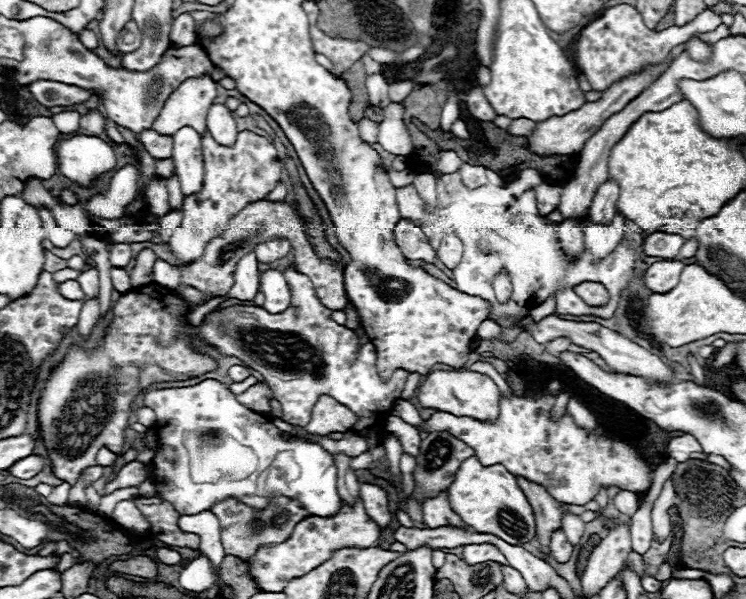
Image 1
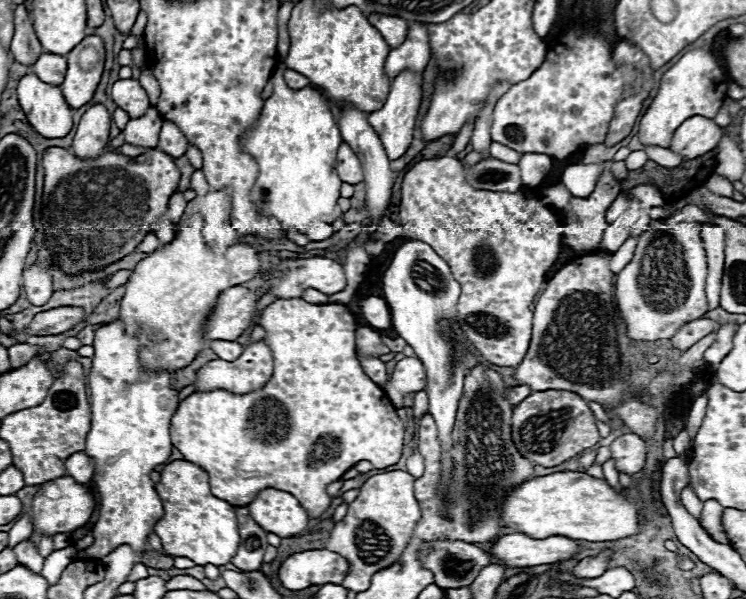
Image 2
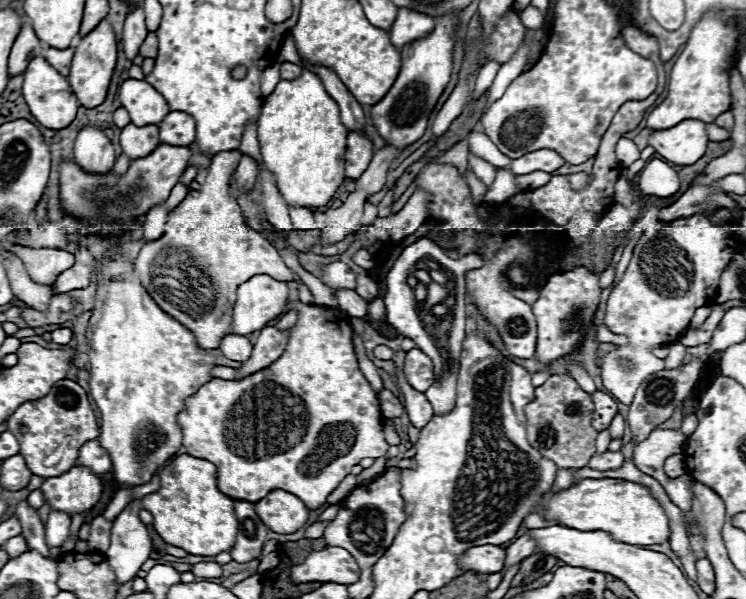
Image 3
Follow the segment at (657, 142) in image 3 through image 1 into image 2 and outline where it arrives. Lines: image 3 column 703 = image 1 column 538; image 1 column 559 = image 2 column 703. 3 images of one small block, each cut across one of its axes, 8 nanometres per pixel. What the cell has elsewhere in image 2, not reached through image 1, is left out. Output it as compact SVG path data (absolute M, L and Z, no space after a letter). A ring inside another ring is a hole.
M692 116L674 132L668 150L682 156L682 160L694 160L718 146L722 128L706 116Z

